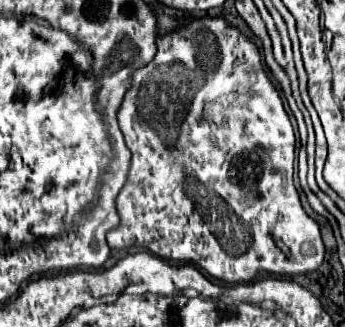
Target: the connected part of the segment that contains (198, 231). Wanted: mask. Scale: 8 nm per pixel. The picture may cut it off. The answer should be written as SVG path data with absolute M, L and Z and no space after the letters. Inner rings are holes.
M201 17L201 19L195 19L193 23L189 23L185 29L179 29L175 33L169 33L169 35L157 39L157 55L155 55L155 59L149 65L145 65L143 69L135 71L135 75L133 75L133 87L125 95L125 97L143 97L141 105L121 105L121 109L117 113L121 133L125 137L127 147L131 149L133 157L131 157L129 179L127 179L125 187L121 189L121 193L117 195L117 211L119 211L119 217L121 217L121 225L117 229L113 229L111 233L107 233L107 243L113 249L123 249L123 247L131 247L131 245L145 247L147 251L155 253L161 259L173 259L173 261L193 263L193 265L201 267L203 271L207 271L211 277L217 277L217 279L223 279L223 281L229 281L229 283L251 281L259 271L281 273L281 275L307 273L307 271L315 271L323 263L325 247L323 247L323 241L321 241L319 225L325 226L328 224L328 221L313 211L305 193L300 187L297 157L301 144L297 122L286 99L282 97L283 101L281 101L277 89L269 81L269 78L273 80L273 75L271 73L267 74L269 77L263 71L257 47L249 39L245 39L237 29L229 27L223 19ZM183 151L201 151L199 155L191 155L191 159L195 157L199 161L195 161L195 165L193 165L193 161L191 161L191 165L187 161L187 165L183 167Z

